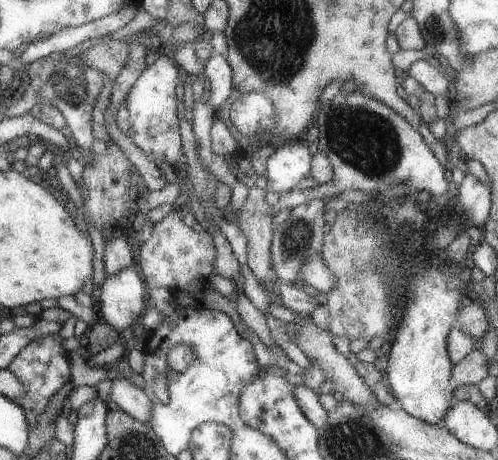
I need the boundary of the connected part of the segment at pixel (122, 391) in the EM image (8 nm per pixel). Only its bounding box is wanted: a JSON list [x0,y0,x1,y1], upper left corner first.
[109,375,153,423]

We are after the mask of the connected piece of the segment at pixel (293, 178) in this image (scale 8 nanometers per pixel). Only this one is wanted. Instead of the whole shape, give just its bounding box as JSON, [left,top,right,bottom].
[264,140,313,195]

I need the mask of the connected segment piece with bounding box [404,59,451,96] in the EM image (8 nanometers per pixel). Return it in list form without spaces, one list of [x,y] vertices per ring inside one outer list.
[[[425,59],[412,64],[404,78],[409,82],[417,82],[421,87],[425,87],[437,96],[447,95],[447,90],[451,86],[449,78],[445,75],[444,66],[431,64],[429,60]]]

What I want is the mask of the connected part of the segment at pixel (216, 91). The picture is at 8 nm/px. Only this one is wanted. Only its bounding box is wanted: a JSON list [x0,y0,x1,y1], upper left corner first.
[205,57,233,110]

